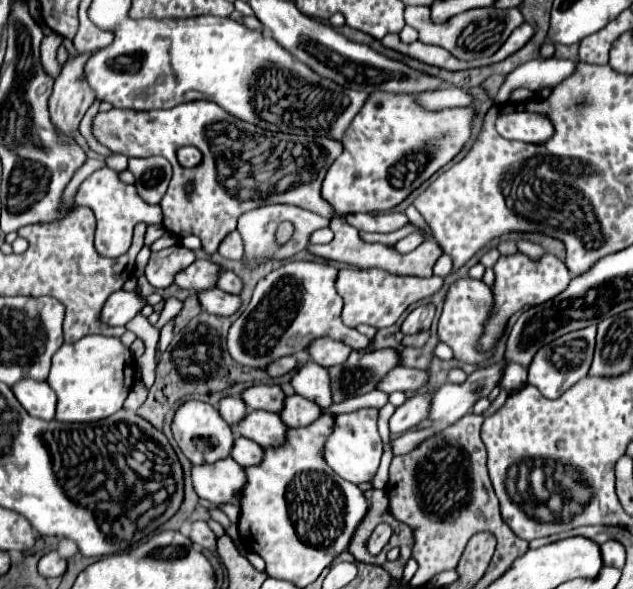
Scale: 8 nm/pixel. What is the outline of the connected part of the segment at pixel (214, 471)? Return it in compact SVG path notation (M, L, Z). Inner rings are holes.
M233 458L213 464L193 466L193 486L199 498L213 504L241 506L241 488L245 486L245 468Z

